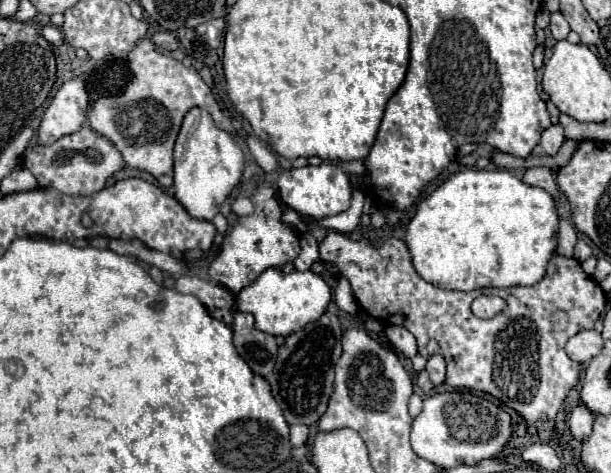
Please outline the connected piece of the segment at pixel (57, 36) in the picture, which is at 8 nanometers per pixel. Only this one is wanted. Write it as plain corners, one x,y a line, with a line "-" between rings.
47,24
47,26
43,26
43,32
41,32
41,34
43,34
43,38
45,38
51,46
55,46
55,48
63,46
63,36
61,36
61,30
59,30
59,28

